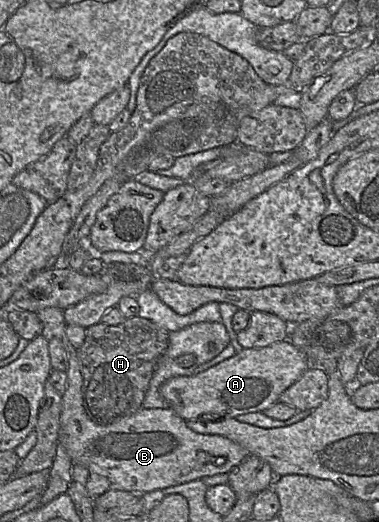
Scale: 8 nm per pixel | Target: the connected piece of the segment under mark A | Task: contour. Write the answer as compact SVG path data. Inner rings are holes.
M283 340L263 348L243 348L231 358L199 374L172 377L161 385L160 394L169 403L169 408L185 421L235 418L246 413L262 412L271 407L309 367L310 362L305 354L289 340Z

